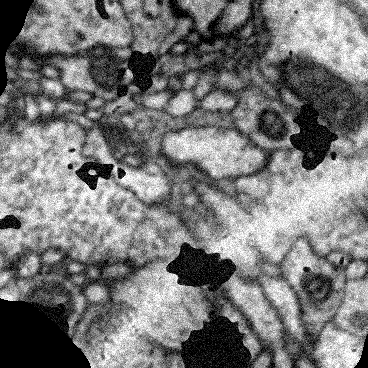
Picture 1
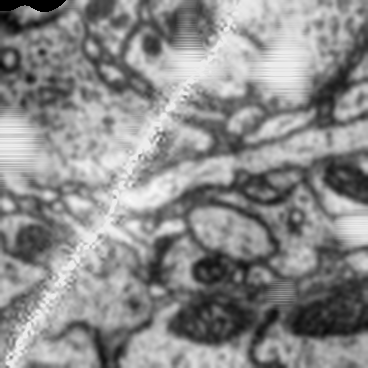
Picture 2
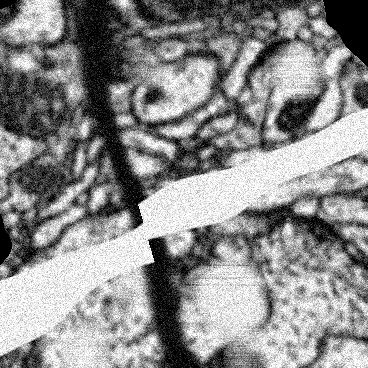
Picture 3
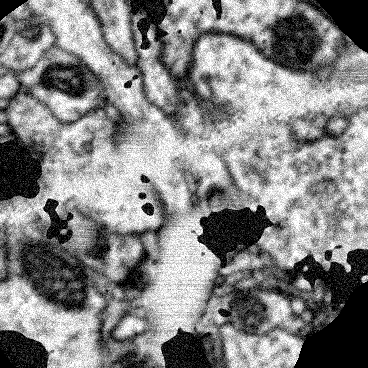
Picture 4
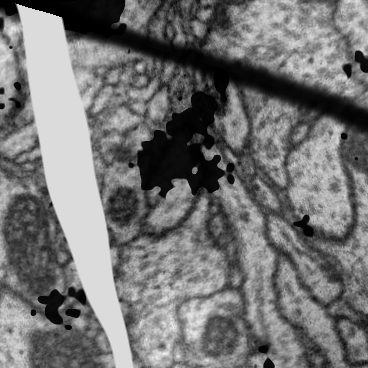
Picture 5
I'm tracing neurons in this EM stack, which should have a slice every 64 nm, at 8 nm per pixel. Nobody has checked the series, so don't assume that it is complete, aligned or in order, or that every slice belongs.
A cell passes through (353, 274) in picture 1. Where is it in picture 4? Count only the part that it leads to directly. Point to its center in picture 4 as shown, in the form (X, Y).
(5, 87)

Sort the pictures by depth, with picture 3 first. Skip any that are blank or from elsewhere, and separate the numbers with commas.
3, 2, 4, 5, 1

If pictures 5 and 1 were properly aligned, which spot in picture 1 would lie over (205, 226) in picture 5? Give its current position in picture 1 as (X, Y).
(262, 196)

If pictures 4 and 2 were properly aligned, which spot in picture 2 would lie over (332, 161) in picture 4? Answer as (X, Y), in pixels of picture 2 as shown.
(72, 71)

